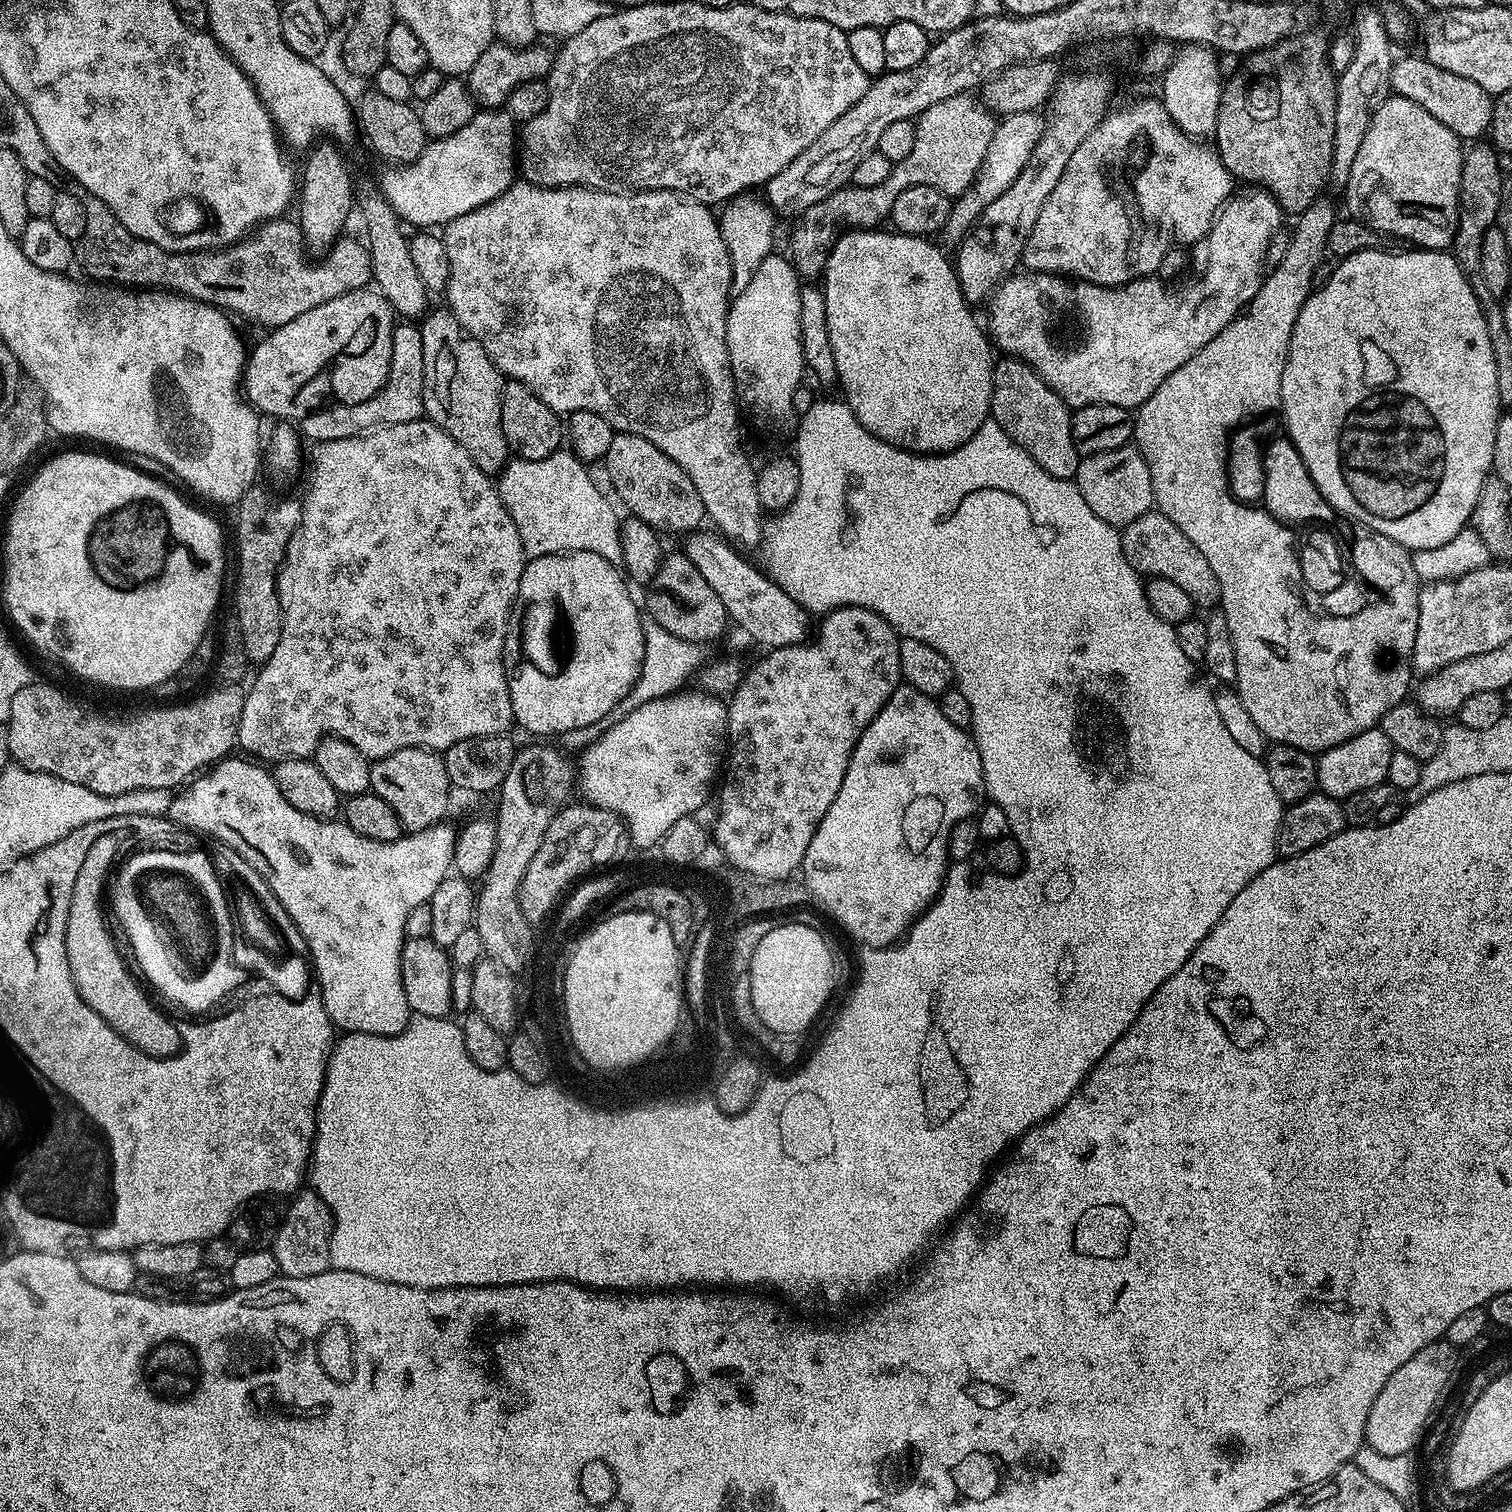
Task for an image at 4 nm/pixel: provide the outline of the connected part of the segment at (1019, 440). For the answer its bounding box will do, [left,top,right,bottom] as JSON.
[991,359,1082,480]

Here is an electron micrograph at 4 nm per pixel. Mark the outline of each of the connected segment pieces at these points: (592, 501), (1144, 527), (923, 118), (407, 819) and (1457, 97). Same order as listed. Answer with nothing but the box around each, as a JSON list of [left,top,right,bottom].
[[498,450,622,565],[1120,511,1220,610],[790,94,998,277],[370,748,450,834],[1390,55,1493,142]]

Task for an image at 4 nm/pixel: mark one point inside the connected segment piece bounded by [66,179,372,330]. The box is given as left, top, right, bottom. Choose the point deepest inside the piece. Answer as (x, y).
(265, 277)

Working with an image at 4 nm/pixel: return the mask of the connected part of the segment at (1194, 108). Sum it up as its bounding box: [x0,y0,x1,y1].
[1159,44,1222,138]

